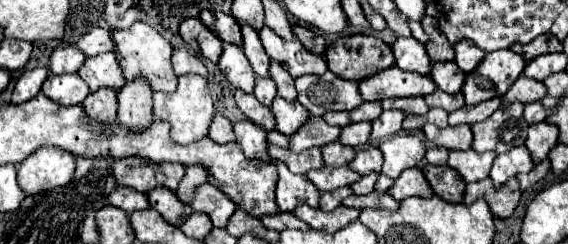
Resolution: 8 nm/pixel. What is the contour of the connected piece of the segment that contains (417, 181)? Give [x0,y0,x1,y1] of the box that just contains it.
[389,167,433,201]

